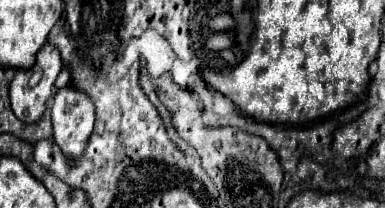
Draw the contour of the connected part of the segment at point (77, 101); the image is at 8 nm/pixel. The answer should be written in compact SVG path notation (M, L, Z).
M68 86L52 102L54 142L68 158L82 156L94 128L94 104L86 94Z

